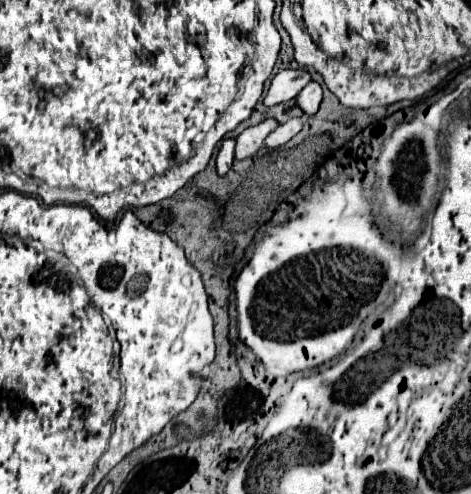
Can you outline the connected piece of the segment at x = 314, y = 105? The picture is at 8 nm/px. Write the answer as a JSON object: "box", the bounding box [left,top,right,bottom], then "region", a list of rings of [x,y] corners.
{"box":[298,82,322,114],"region":[[[310,82],[298,96],[298,106],[306,112],[306,114],[316,114],[318,108],[320,108],[320,102],[322,102],[322,86],[318,82]]]}

